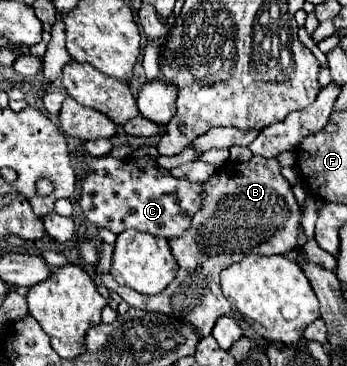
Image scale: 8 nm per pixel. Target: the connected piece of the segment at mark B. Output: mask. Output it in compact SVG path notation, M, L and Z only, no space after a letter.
M252 156L250 162L226 162L222 164L208 182L204 182L202 206L192 216L188 230L182 236L170 238L168 244L178 262L178 274L172 284L160 294L144 296L128 286L116 284L116 280L106 274L102 284L114 290L126 304L140 310L162 312L168 316L180 316L190 324L200 328L200 336L208 336L216 320L230 314L230 304L220 292L220 272L240 262L246 254L274 256L286 254L300 244L300 206L290 190L292 186L282 178L280 164L276 158Z

